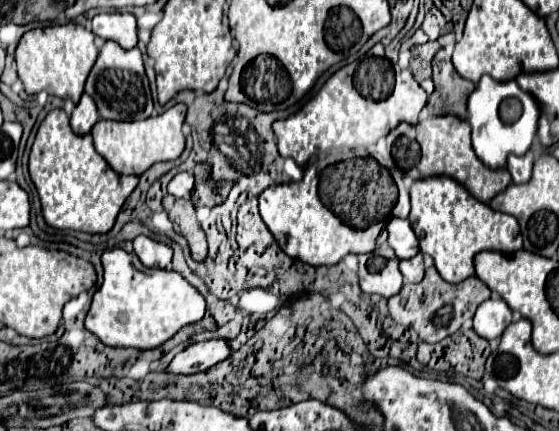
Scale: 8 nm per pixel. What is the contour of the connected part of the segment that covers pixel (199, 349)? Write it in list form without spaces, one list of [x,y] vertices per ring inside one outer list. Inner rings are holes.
[[[215,338],[215,340],[207,340],[207,342],[195,342],[173,358],[167,372],[197,374],[197,372],[203,372],[203,370],[215,366],[217,362],[227,360],[231,354],[233,354],[233,350],[231,350],[229,342],[223,338]]]

